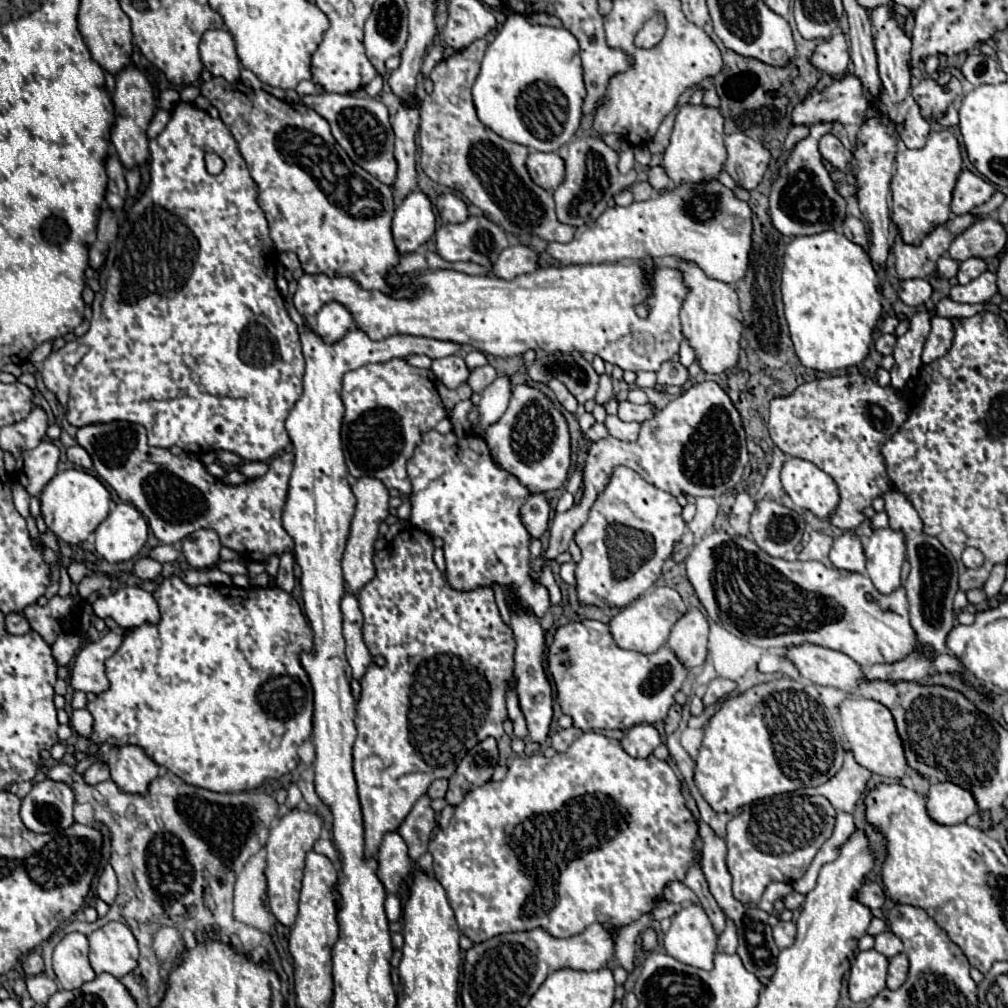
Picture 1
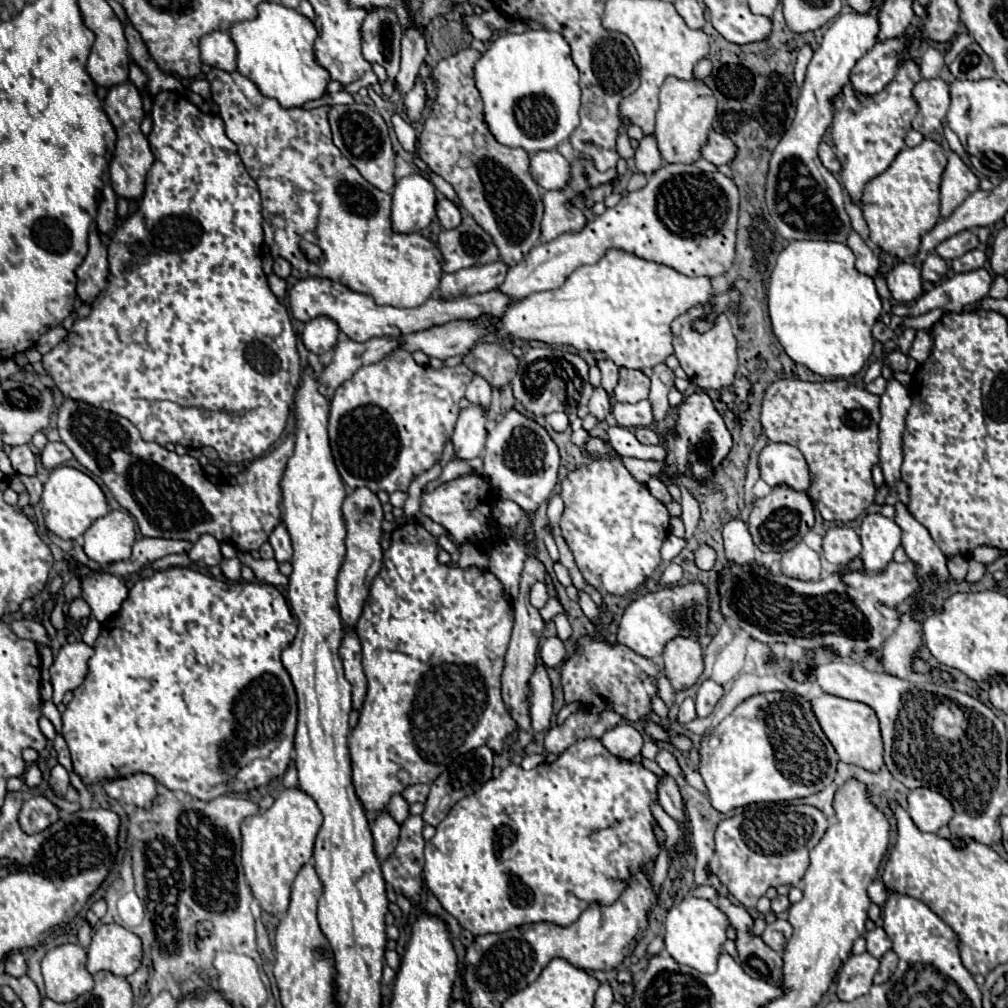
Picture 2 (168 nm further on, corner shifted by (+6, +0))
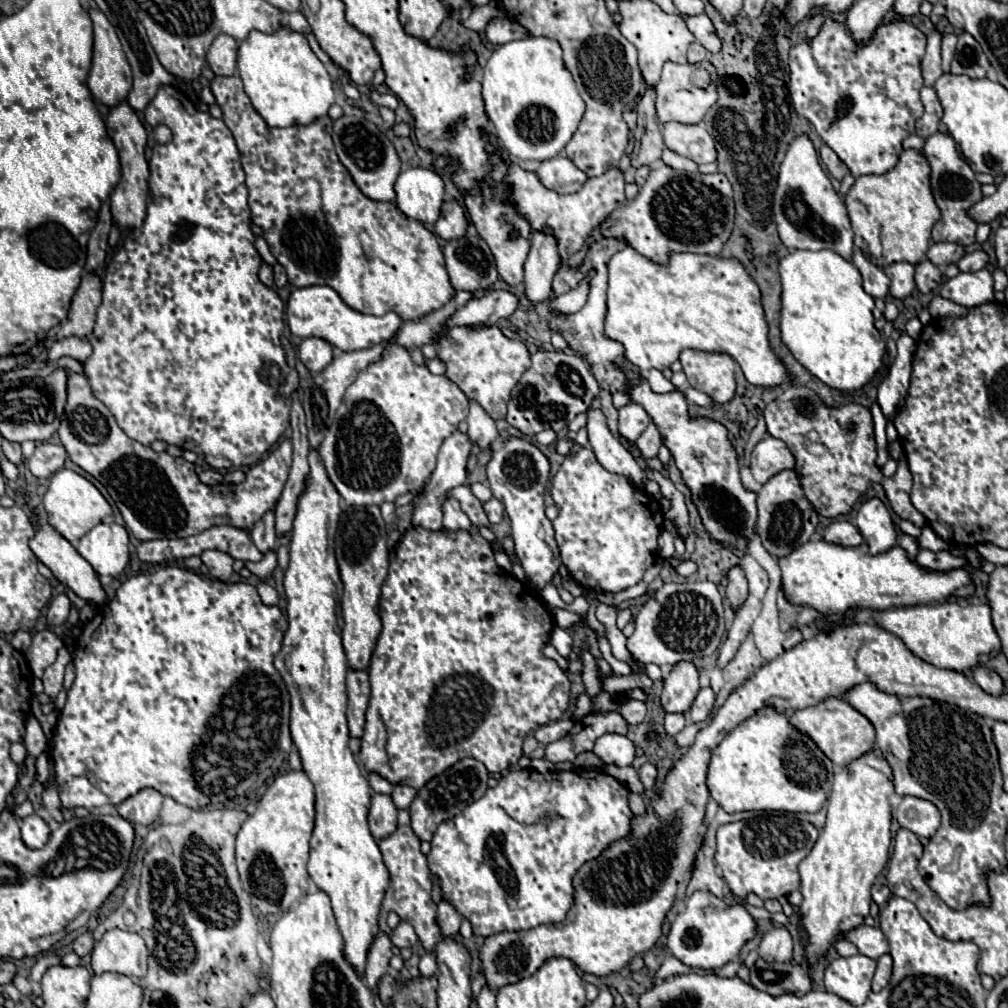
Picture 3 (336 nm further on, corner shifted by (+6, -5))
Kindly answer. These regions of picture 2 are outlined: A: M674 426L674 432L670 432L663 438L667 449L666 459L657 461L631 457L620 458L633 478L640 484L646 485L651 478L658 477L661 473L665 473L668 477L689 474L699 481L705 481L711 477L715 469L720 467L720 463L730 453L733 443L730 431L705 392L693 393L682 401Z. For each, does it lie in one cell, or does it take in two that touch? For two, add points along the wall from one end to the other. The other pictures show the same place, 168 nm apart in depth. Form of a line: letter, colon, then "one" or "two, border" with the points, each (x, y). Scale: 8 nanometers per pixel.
A: one

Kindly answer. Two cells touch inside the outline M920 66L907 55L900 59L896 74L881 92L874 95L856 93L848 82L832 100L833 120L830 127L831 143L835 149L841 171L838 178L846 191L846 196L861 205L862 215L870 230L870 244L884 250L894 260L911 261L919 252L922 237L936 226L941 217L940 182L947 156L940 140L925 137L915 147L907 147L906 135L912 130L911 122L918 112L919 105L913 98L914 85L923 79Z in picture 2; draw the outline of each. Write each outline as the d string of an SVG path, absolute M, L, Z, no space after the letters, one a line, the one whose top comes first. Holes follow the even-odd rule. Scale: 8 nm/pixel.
M905 54L900 59L894 78L878 94L856 93L852 83L848 82L833 98L830 138L841 165L838 178L846 196L854 203L861 205L866 183L885 172L897 154L907 147L906 135L912 130L911 122L919 109L913 98L913 89L923 79L920 73L920 66Z
M925 137L915 147L900 151L890 167L866 183L861 210L868 229L870 244L884 250L894 260L911 261L919 252L922 237L936 226L941 217L940 182L947 156L940 140Z

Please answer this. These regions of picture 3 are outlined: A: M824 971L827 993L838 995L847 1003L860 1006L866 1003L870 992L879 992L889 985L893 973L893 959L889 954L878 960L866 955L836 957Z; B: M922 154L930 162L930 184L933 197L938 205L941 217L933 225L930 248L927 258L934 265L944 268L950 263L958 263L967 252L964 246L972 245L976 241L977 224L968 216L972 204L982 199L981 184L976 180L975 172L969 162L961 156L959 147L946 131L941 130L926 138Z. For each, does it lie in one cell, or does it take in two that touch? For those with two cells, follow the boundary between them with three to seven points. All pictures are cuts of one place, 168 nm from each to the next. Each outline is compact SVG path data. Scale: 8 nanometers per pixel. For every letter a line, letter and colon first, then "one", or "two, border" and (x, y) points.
A: two, border (877, 960), (876, 968), (871, 978), (871, 991)
B: two, border (932, 242), (950, 241), (957, 242), (963, 246)

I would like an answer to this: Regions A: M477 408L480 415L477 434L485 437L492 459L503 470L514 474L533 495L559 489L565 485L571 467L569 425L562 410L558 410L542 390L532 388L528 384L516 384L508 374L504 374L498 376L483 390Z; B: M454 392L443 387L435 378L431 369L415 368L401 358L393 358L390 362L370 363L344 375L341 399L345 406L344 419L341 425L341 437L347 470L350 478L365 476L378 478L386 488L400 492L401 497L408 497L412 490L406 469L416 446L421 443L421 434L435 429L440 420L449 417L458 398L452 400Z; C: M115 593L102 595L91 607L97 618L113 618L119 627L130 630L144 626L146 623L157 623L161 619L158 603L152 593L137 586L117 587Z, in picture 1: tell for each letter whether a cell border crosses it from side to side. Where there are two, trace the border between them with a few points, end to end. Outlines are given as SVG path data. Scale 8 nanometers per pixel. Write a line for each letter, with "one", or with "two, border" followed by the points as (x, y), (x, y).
A: two, border (514, 382), (506, 409), (496, 421), (485, 428), (484, 435)
B: one
C: one

